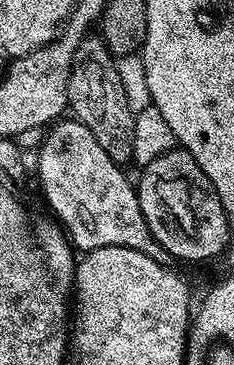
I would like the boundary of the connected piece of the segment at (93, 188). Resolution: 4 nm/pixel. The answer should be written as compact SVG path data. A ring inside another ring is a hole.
M61 119L43 134L38 146L40 162L36 169L40 172L40 189L52 208L51 216L62 226L67 238L80 251L91 251L102 247L122 247L146 254L160 265L171 266L174 259L154 239L146 219L142 215L140 194L137 186L128 182L123 173L121 162L110 159L106 151L98 144L98 139L90 135L90 127L75 119Z

